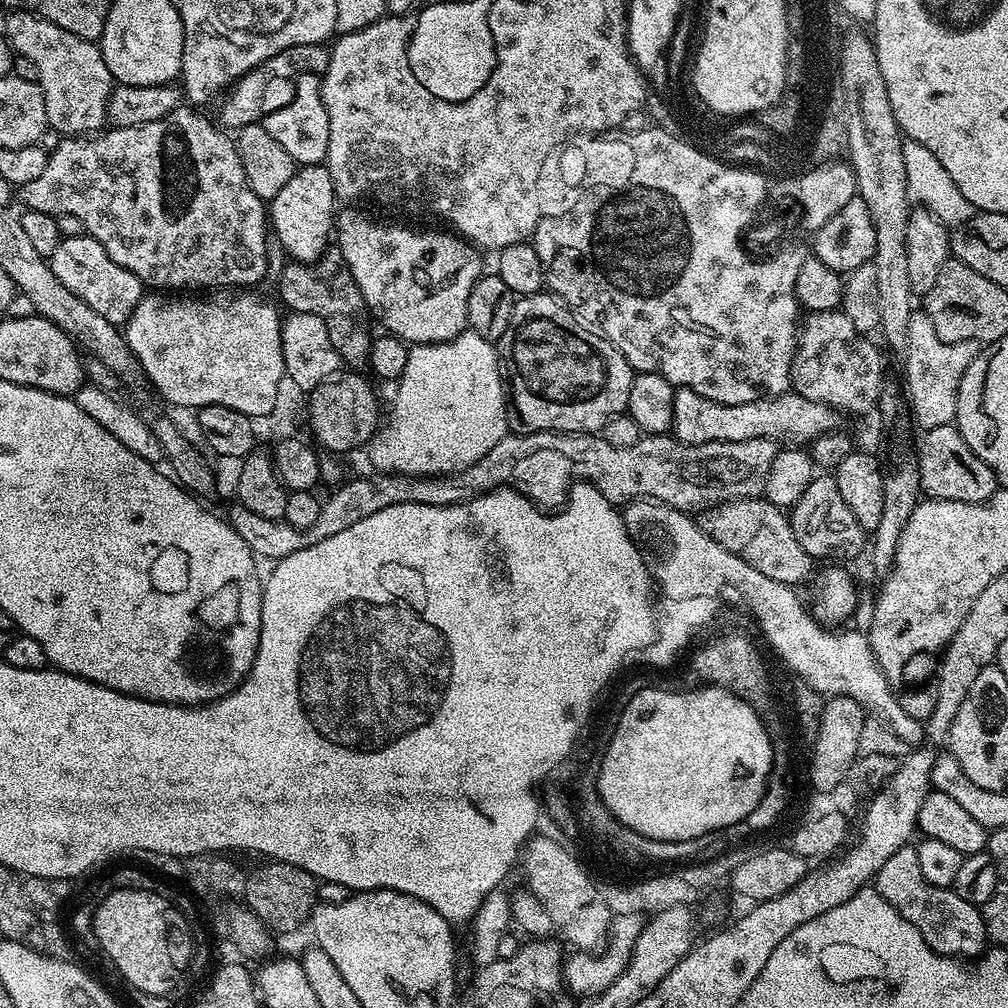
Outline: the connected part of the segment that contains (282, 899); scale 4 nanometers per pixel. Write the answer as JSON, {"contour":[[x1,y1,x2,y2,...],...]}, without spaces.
{"contour":[[273,860,247,873,242,900,248,903,245,904,247,911,256,915,273,933,292,932,299,924,309,923,312,909,318,903,316,887,316,877,306,870,281,860]]}

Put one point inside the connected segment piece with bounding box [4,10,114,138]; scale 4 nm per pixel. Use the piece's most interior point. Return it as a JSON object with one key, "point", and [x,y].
{"point":[77,85]}

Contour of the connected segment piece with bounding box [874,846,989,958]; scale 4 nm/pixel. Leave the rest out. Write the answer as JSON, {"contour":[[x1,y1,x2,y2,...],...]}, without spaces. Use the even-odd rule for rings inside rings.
{"contour":[[905,846,890,854,882,862,882,870,876,872,874,887,878,895,886,898,886,902,890,902,890,906,894,906,894,910,898,910,898,914,902,914,902,918,906,918,906,922,910,922,910,926,914,926,938,954,976,958,985,951,989,938,979,907,958,898,951,888,939,888,926,882,926,878,922,878,922,866,918,866,915,847]]}

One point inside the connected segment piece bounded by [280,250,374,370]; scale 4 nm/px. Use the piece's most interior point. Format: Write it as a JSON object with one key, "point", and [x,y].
{"point":[324,287]}

